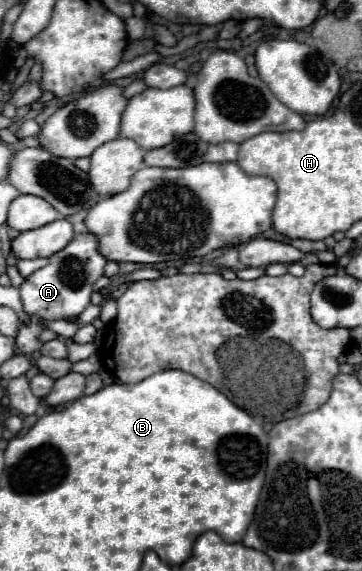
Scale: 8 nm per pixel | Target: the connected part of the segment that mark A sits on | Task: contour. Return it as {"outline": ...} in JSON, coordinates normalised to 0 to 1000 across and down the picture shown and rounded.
{"outline":[[[254,408],[210,412],[171,440],[149,443],[133,454],[133,464],[94,475],[66,489],[55,503],[55,520],[66,545],[77,552],[99,552],[116,562],[149,559],[193,559],[221,552],[249,534],[249,517],[260,510],[260,496],[287,482],[293,450],[271,440],[271,419]]]}

